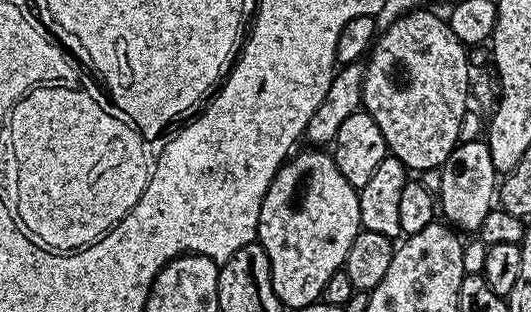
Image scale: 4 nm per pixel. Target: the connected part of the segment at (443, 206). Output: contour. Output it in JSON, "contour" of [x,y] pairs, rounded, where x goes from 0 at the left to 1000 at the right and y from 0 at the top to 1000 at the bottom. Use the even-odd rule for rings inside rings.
{"contour":[[[913,452],[864,455],[829,535],[832,599],[825,622],[825,657],[834,699],[868,744],[896,747],[911,715],[919,676],[928,667],[938,596],[938,551],[927,522],[921,462]]]}

